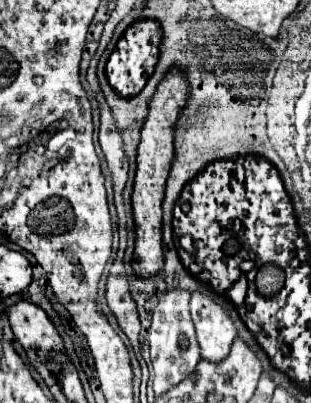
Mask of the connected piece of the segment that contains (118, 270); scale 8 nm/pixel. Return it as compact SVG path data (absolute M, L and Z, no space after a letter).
M125 249L117 251L115 263L111 265L111 271L109 271L107 303L109 303L111 311L115 313L119 327L129 337L129 341L133 345L133 351L135 351L143 371L147 371L145 361L143 361L141 351L139 351L139 329L141 329L141 325L139 325L139 315L137 315L135 301L129 293L129 283L127 283L127 275L125 275L125 267L123 267L123 253L125 253Z

